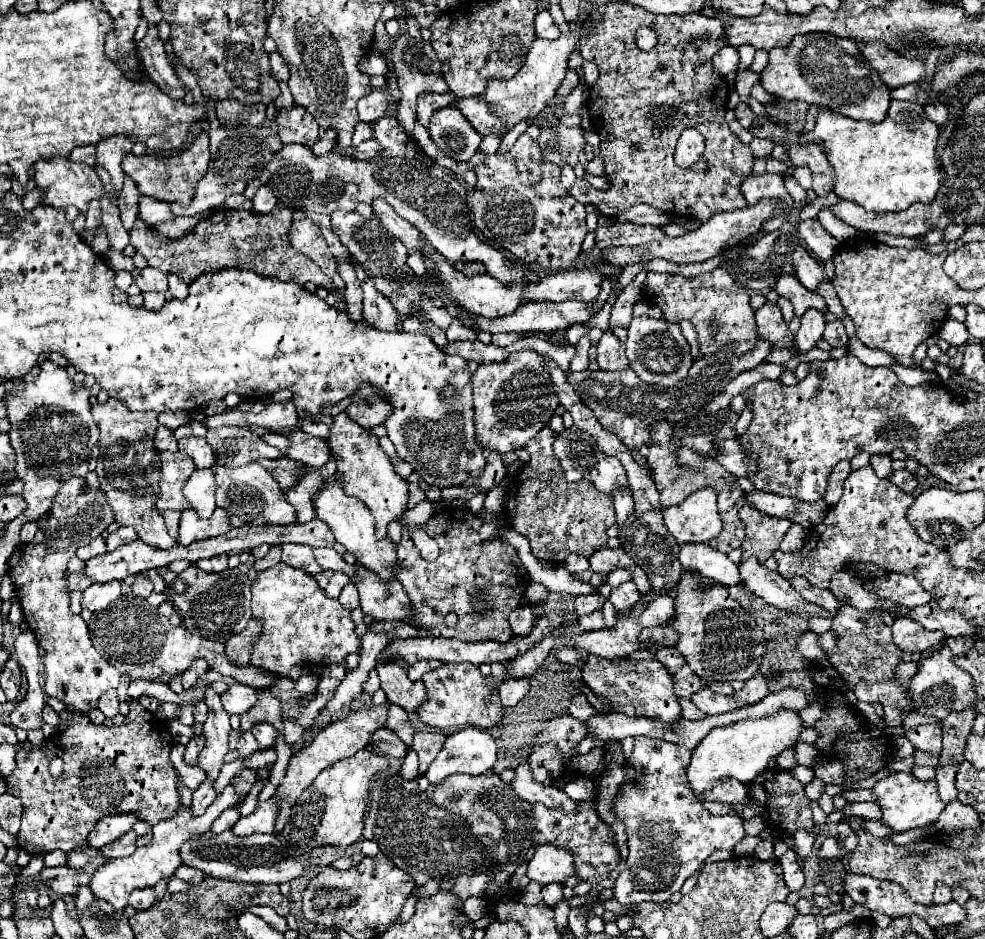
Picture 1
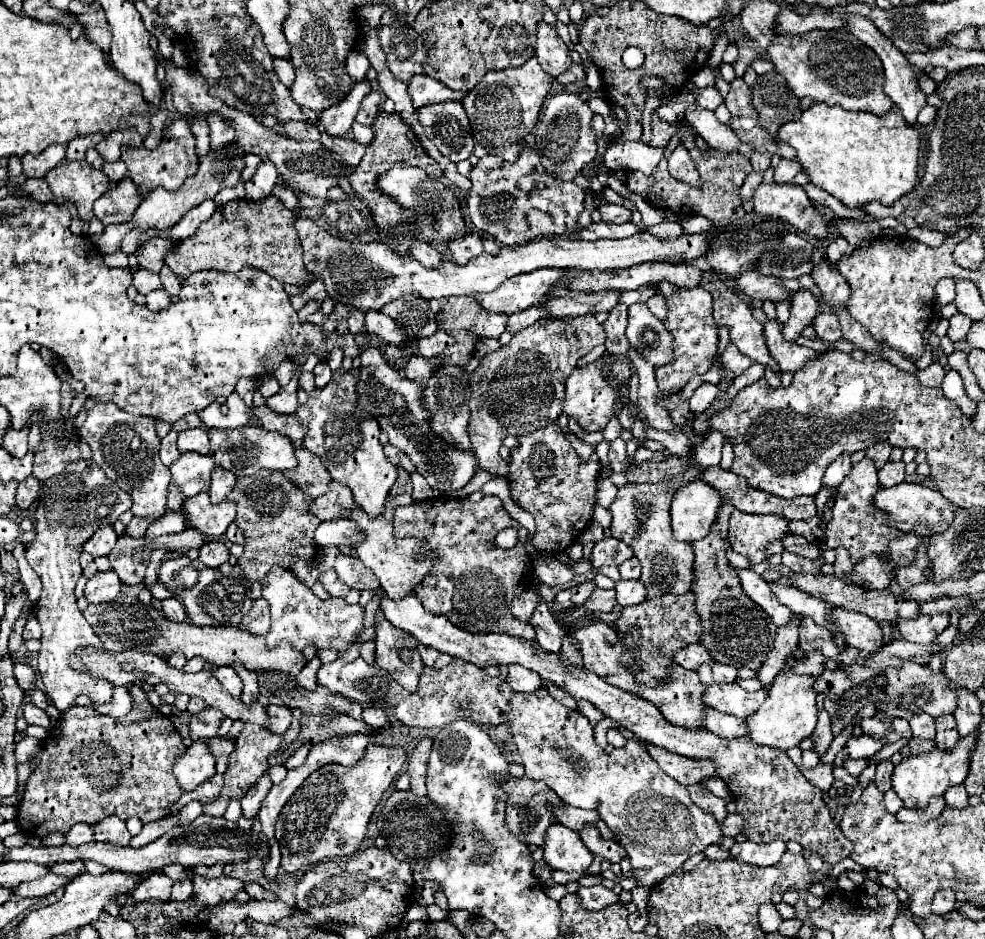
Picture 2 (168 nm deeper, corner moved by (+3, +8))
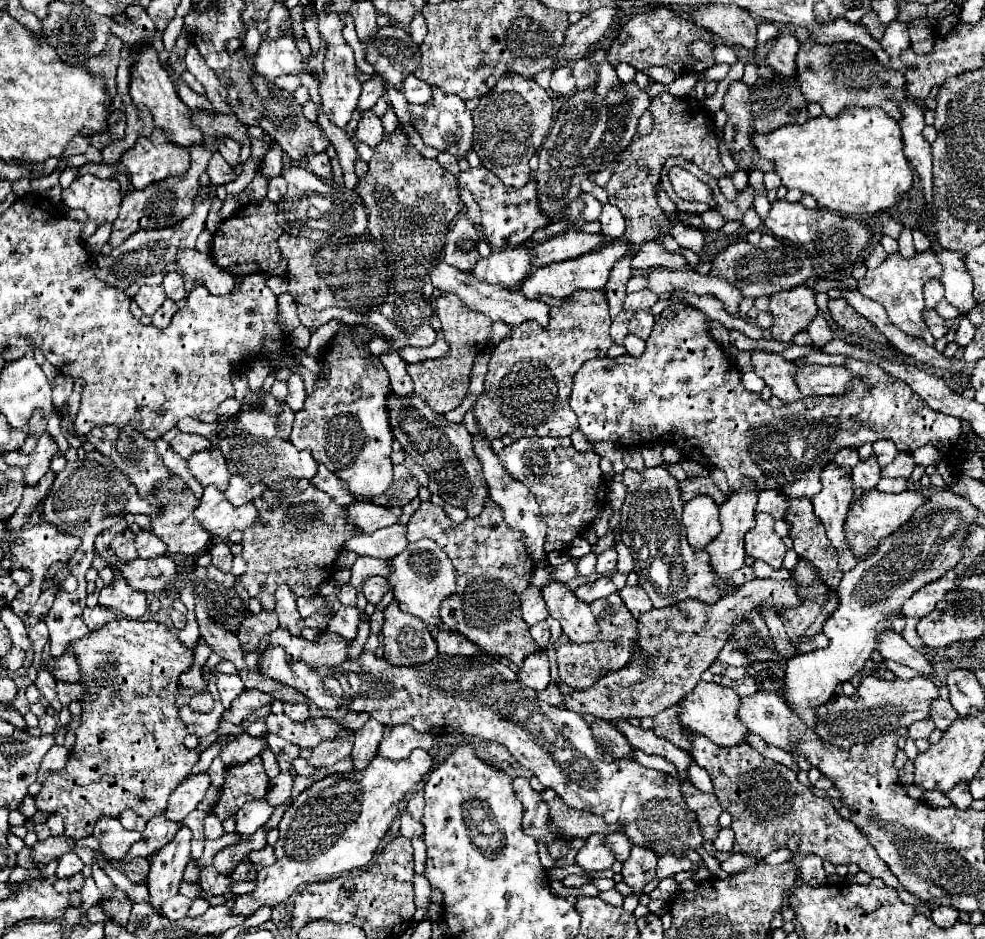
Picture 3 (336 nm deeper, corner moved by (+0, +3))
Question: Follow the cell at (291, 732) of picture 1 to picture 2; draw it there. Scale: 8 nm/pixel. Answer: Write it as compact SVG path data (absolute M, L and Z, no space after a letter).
M250 722L244 724L236 750L230 754L220 796L240 800L266 774L268 758L280 746L280 740L282 736L268 734L262 726L254 726Z

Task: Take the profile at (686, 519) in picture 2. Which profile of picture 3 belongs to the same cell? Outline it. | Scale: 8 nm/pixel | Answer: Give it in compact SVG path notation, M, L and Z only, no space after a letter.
M697 495L689 503L685 503L683 525L687 529L687 539L691 547L705 549L707 543L711 543L719 535L721 523L717 517L717 503L705 495Z

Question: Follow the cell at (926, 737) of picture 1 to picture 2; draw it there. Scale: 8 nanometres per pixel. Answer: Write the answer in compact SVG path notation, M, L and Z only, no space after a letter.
M918 714L910 720L912 736L916 738L934 738L936 728L934 728L934 718L930 714Z

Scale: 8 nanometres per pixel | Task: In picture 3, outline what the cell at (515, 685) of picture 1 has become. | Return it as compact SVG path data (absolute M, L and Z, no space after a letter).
M541 653L541 655L529 655L525 659L525 663L521 665L517 677L519 677L519 681L525 687L531 687L533 691L543 691L551 683L547 655L545 653Z

